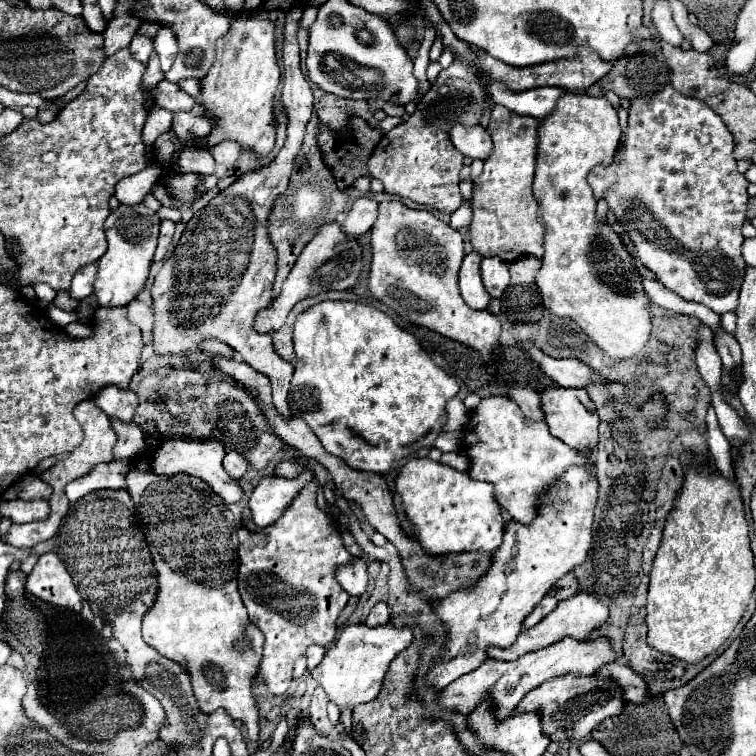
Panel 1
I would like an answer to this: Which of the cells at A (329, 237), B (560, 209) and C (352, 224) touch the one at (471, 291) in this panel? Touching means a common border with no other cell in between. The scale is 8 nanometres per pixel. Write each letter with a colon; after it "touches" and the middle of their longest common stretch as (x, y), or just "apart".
A: apart
B: apart
C: apart

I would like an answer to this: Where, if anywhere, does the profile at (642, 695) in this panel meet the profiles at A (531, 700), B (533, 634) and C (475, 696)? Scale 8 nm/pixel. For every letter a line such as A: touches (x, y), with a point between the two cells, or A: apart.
A: touches (616, 682)
B: apart
C: touches (607, 664)

